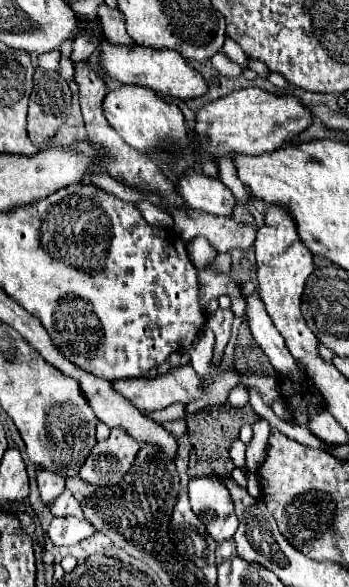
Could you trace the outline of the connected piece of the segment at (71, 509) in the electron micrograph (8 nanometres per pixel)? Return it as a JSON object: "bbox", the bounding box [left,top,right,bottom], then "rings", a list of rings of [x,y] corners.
{"bbox":[49,490,85,520],"rings":[[[63,490],[63,494],[55,502],[49,504],[49,510],[57,518],[63,518],[63,516],[77,516],[79,520],[85,518],[83,512],[81,512],[81,508],[79,508],[79,502],[67,490]]]}

